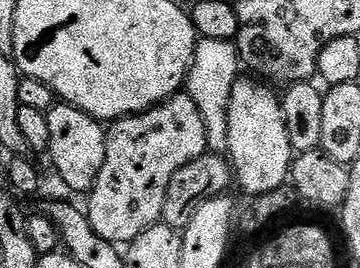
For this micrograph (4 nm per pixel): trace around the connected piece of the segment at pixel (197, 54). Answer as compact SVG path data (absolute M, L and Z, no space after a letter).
M201 39L193 49L193 62L185 76L183 89L191 99L195 99L195 107L199 107L199 115L203 115L203 127L207 127L208 152L218 155L229 152L228 104L231 103L231 91L242 69L241 55L234 42Z

